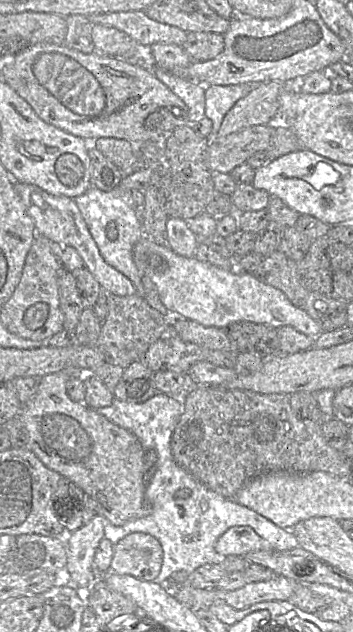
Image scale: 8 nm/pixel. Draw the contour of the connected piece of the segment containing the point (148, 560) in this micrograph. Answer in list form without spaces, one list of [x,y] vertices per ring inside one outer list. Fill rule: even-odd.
[[[134,532],[115,544],[110,571],[154,581],[160,572],[162,561],[163,549],[160,542],[151,534]]]

